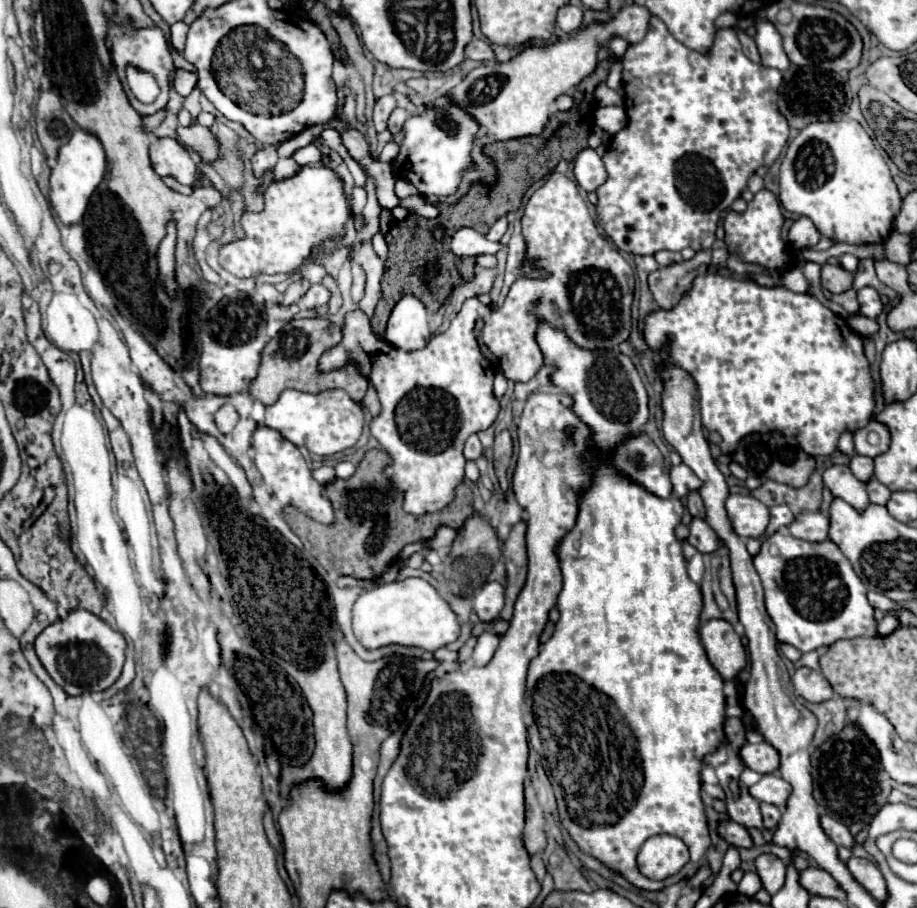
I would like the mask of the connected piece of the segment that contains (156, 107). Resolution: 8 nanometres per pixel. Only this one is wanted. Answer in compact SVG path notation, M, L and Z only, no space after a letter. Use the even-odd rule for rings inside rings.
M152 25L152 27L132 27L130 33L120 35L120 37L114 37L114 39L112 39L112 59L114 59L116 73L122 83L128 100L137 113L140 115L152 115L156 113L156 111L160 111L160 109L166 107L166 103L168 103L168 91L170 91L170 75L174 73L174 63L172 63L172 55L170 55L168 41L166 41L164 33L160 31L160 27L156 27L156 25ZM129 63L140 67L140 69L146 69L146 71L150 71L150 73L156 75L158 85L160 85L160 95L158 95L158 99L156 99L154 103L144 105L144 103L140 103L131 91L129 91L125 72L126 65Z

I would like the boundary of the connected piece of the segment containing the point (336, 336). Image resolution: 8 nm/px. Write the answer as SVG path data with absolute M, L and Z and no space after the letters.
M316 317L316 319L290 321L288 325L284 325L280 335L264 347L258 375L250 385L252 397L262 401L264 405L272 405L284 389L298 389L298 391L318 393L318 391L324 391L324 389L330 389L330 387L340 387L340 389L348 391L348 395L354 401L362 401L362 397L366 393L366 387L368 387L368 379L360 373L360 369L356 365L350 363L350 365L340 367L336 371L318 371L320 357L328 349L336 347L340 341L342 341L342 327L328 321L328 319L318 319Z

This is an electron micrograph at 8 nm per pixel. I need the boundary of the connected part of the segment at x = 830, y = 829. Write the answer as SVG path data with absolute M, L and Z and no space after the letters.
M824 815L824 817L822 817L822 827L824 827L824 831L830 835L830 839L832 839L836 845L842 845L842 847L852 847L852 845L854 845L854 837L850 835L848 827L842 825L840 821Z

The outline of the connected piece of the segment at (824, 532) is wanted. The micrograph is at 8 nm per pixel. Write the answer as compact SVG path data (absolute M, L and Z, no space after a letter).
M820 511L816 513L800 513L794 517L794 521L790 523L788 531L804 541L826 541L828 539L828 517Z

